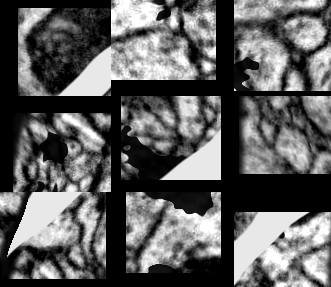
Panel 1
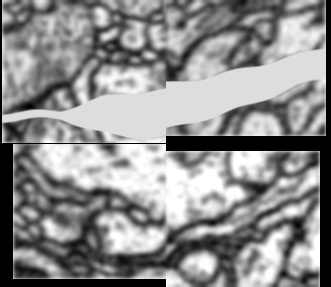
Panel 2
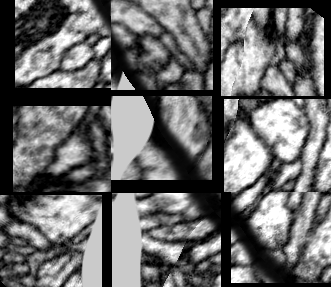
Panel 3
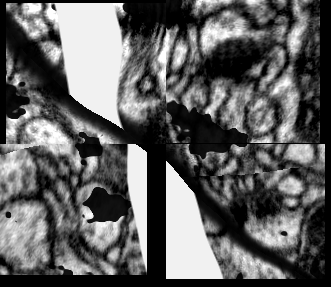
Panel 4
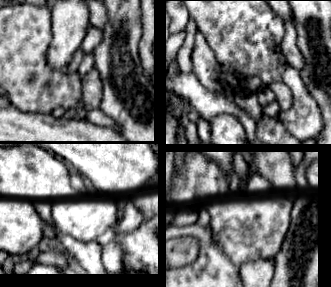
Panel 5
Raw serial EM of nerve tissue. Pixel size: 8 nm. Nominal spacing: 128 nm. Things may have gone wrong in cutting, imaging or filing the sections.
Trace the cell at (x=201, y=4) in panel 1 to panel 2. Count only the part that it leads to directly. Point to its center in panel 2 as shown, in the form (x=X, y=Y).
(x=65, y=223)

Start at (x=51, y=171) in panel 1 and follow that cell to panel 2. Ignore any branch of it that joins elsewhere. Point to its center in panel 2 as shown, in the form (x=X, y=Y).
(x=120, y=55)

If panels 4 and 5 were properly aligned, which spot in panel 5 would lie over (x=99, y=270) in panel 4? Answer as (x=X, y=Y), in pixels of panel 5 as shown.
(x=105, y=257)

